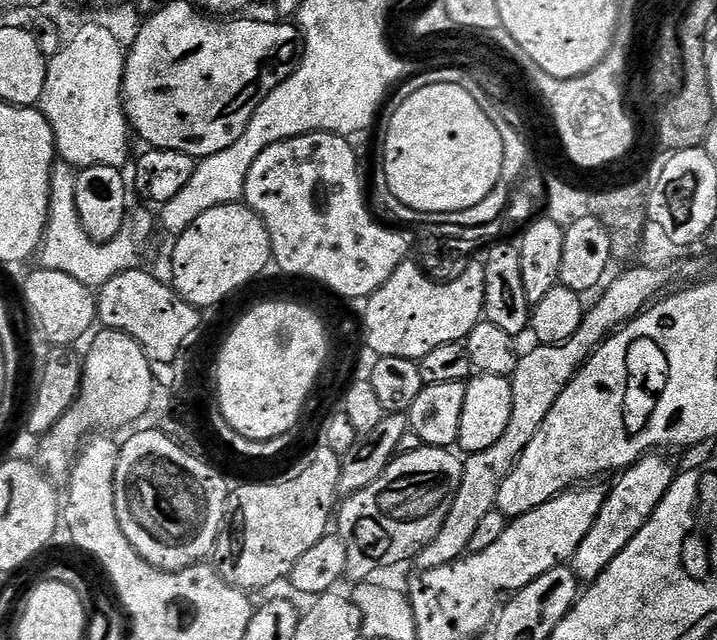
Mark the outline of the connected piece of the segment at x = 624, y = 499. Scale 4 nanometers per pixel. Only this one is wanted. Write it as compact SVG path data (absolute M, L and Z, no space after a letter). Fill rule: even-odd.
M664 454L646 455L635 464L623 469L615 477L616 485L612 489L610 487L607 489L604 505L602 510L598 510L598 518L594 518L594 526L590 526L590 534L582 538L582 546L578 546L570 561L570 566L580 581L597 580L602 570L606 570L606 566L610 566L610 562L614 562L614 558L618 558L618 554L626 550L634 534L638 534L638 530L646 526L646 522L654 514L662 498L666 498L678 472L668 465L666 457L660 455Z

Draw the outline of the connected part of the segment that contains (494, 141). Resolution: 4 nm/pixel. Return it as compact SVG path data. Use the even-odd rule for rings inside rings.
M463 83L426 86L425 89L420 89L411 94L410 98L407 98L397 108L392 108L390 114L392 117L388 120L388 129L384 132L384 180L388 183L387 195L393 196L414 211L421 214L436 215L440 218L447 212L470 210L471 207L477 206L501 181L503 158L501 135L498 134L497 127L494 126L493 122L490 122L490 118L478 106L478 102L471 97L469 89Z

